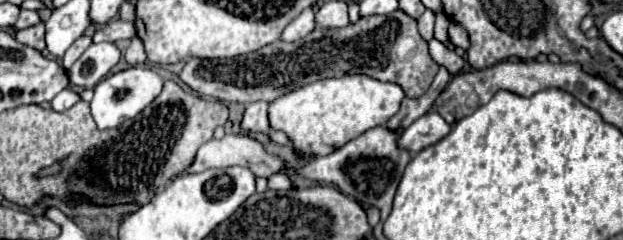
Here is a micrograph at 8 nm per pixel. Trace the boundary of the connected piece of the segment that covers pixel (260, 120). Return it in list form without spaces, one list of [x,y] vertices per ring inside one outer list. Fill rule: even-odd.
[[[264,101],[248,103],[248,105],[246,105],[246,111],[244,111],[244,115],[242,115],[240,129],[246,131],[246,133],[264,133],[264,135],[268,135],[274,143],[288,145],[286,135],[272,131],[272,127],[270,127],[270,123],[268,123],[268,117],[266,117],[266,109],[268,109],[268,103],[264,103]]]

